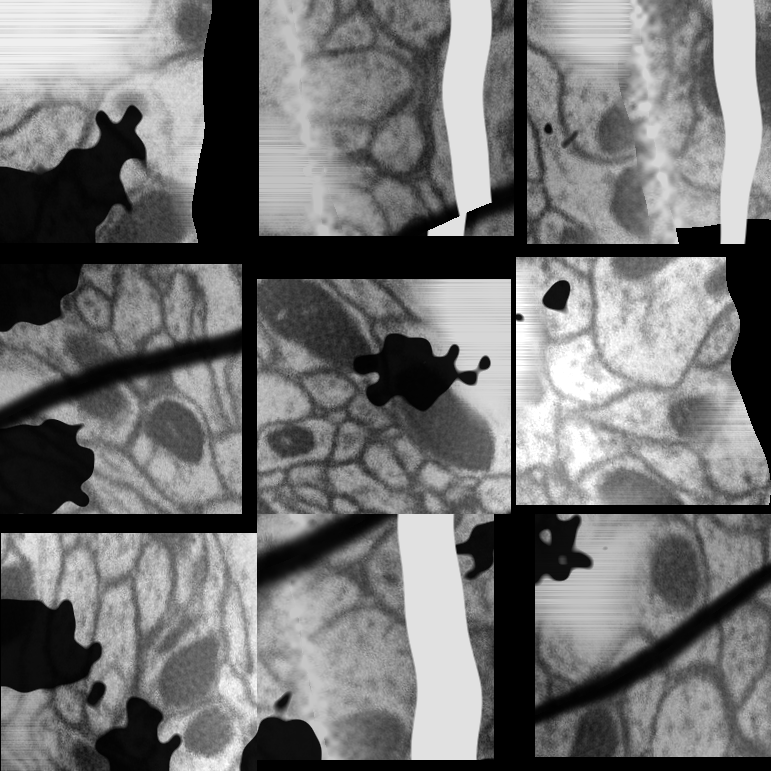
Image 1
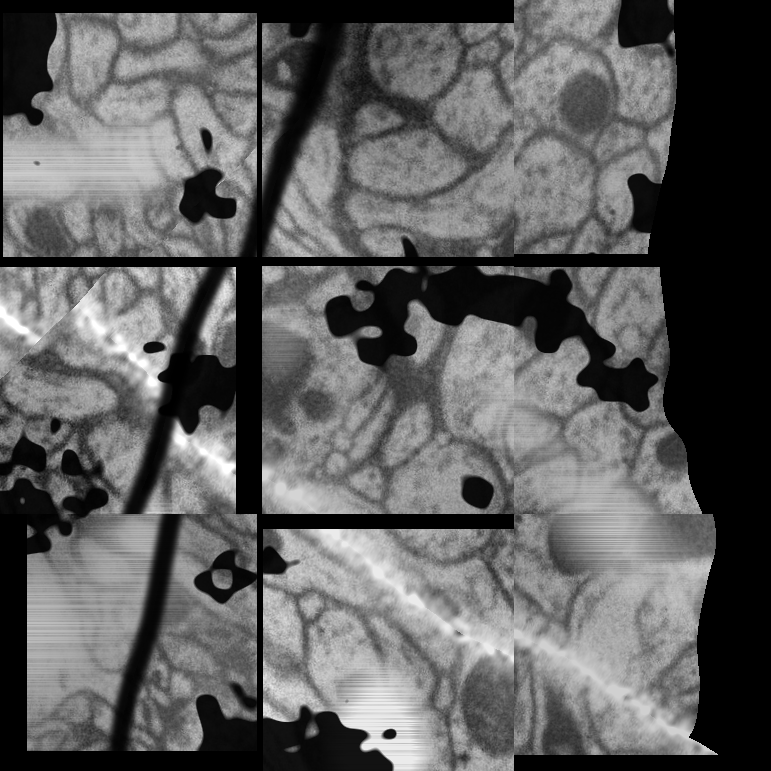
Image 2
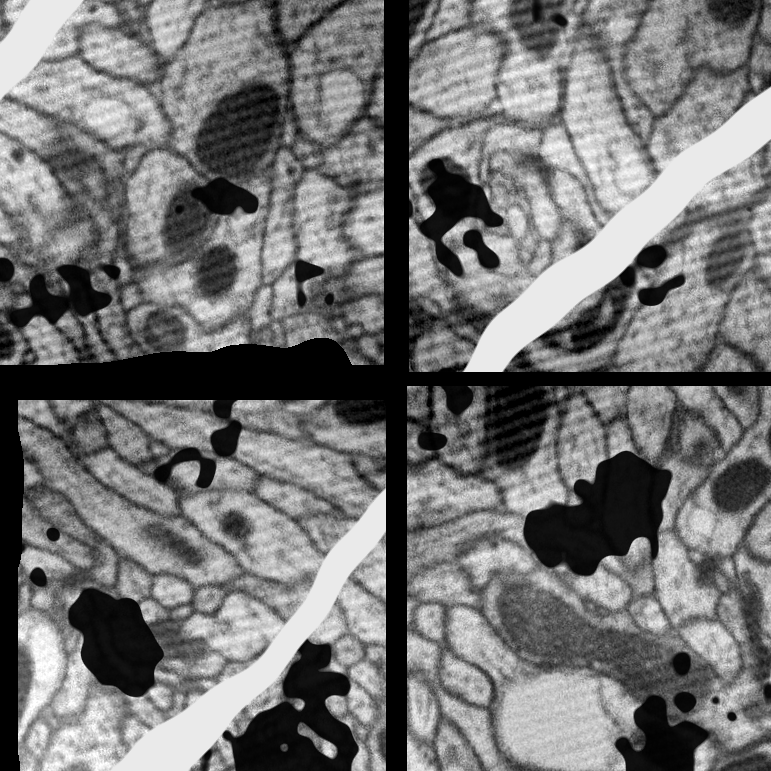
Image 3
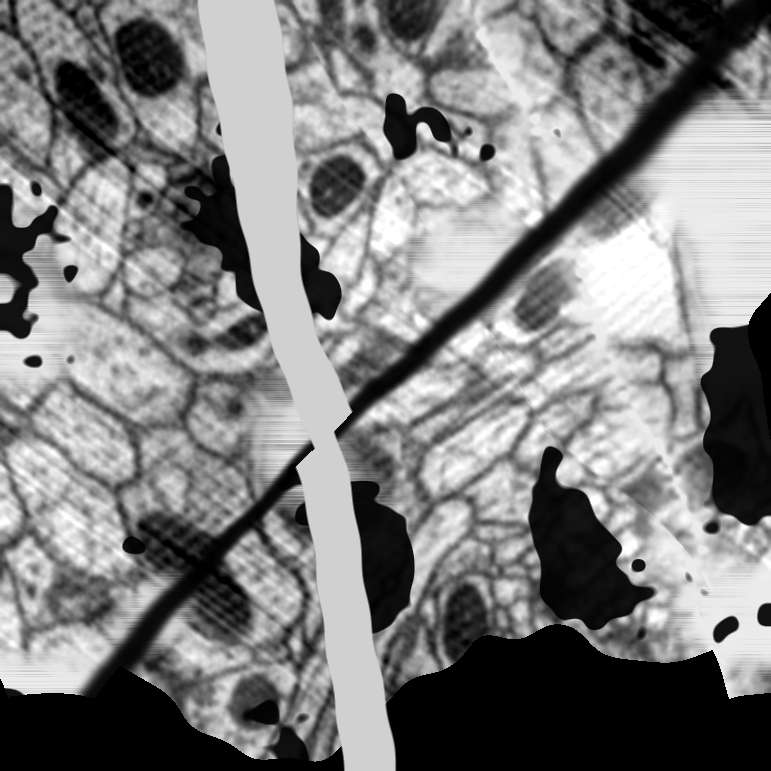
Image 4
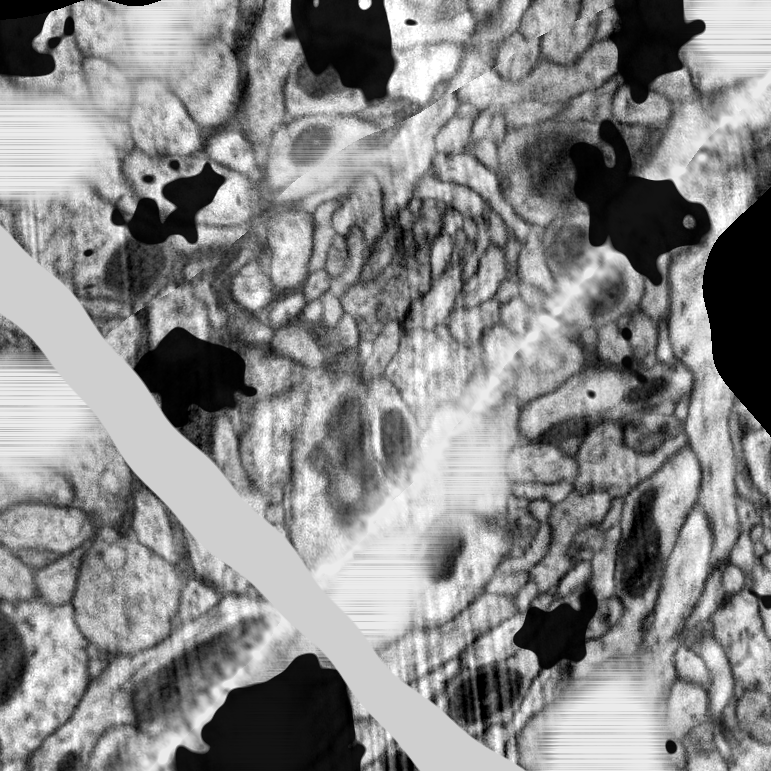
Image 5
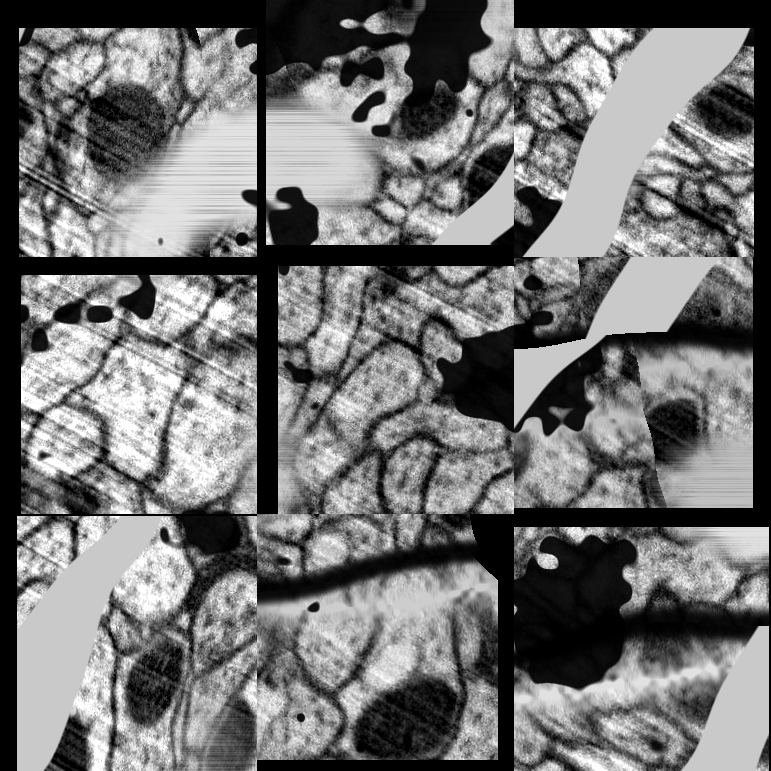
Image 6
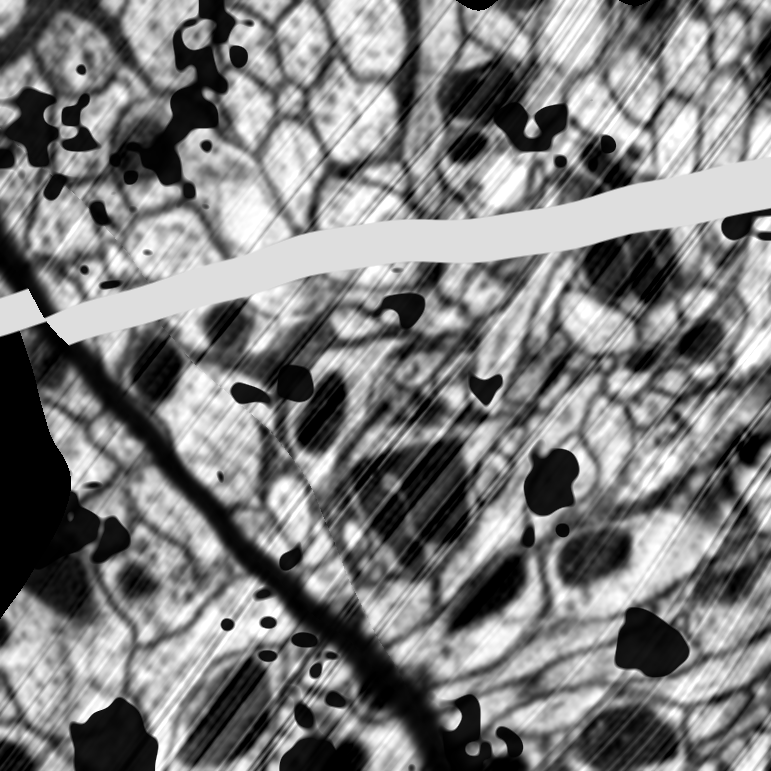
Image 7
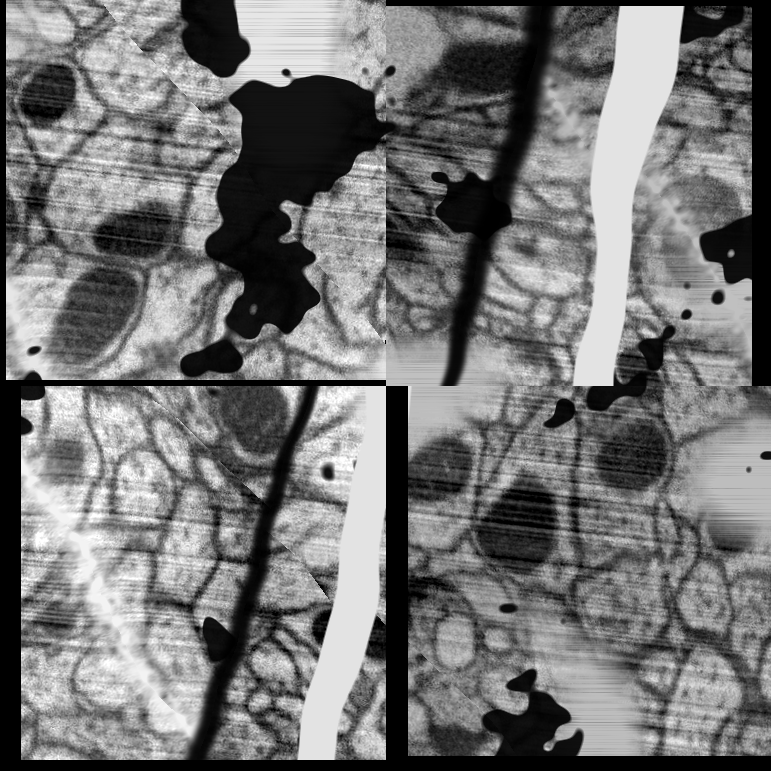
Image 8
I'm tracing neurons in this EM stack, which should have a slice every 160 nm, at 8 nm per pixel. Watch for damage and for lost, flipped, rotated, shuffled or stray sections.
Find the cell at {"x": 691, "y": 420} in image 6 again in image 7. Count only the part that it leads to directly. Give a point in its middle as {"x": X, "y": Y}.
{"x": 285, "y": 496}

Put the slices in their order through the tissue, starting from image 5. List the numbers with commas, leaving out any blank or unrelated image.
5, 2, 7, 1, 3, 4, 8, 6

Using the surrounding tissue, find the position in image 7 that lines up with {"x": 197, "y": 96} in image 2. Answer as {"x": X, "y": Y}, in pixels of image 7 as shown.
{"x": 585, "y": 131}

